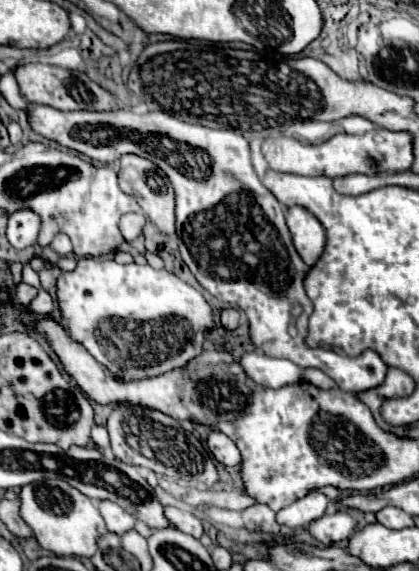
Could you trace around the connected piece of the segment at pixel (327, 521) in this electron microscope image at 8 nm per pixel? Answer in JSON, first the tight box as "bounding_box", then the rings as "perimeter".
{"bounding_box":[306,512,356,546],"perimeter":[[[330,512],[324,514],[322,518],[310,522],[310,526],[306,526],[306,530],[324,546],[336,544],[344,538],[350,538],[350,534],[356,530],[356,522],[348,512]]]}

